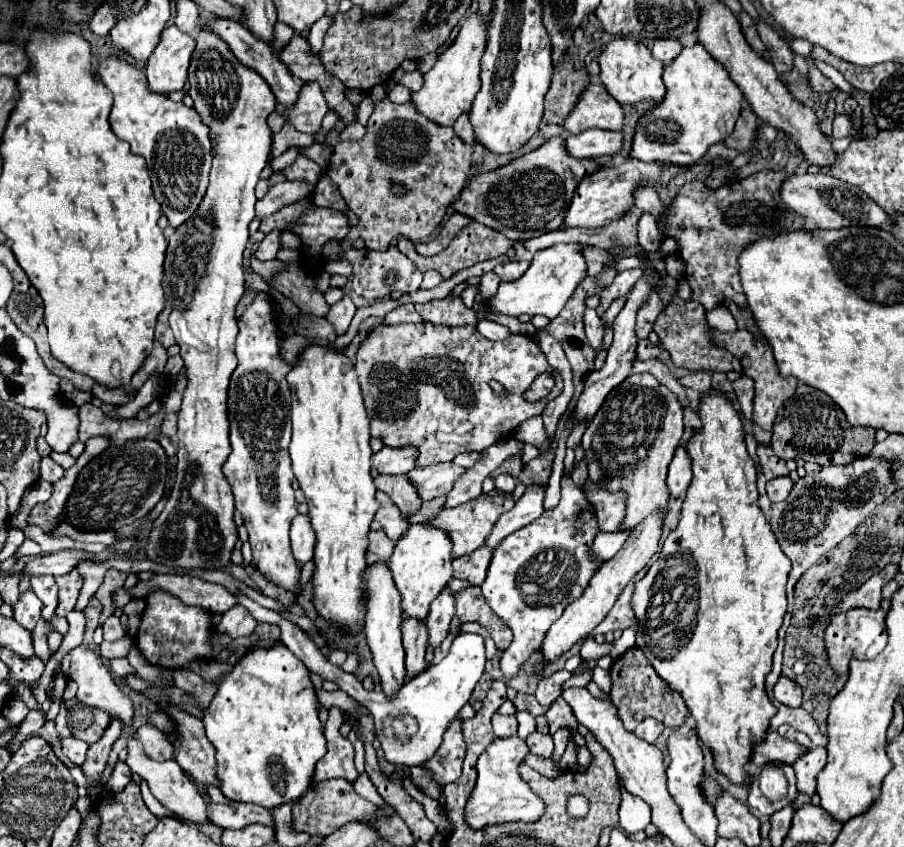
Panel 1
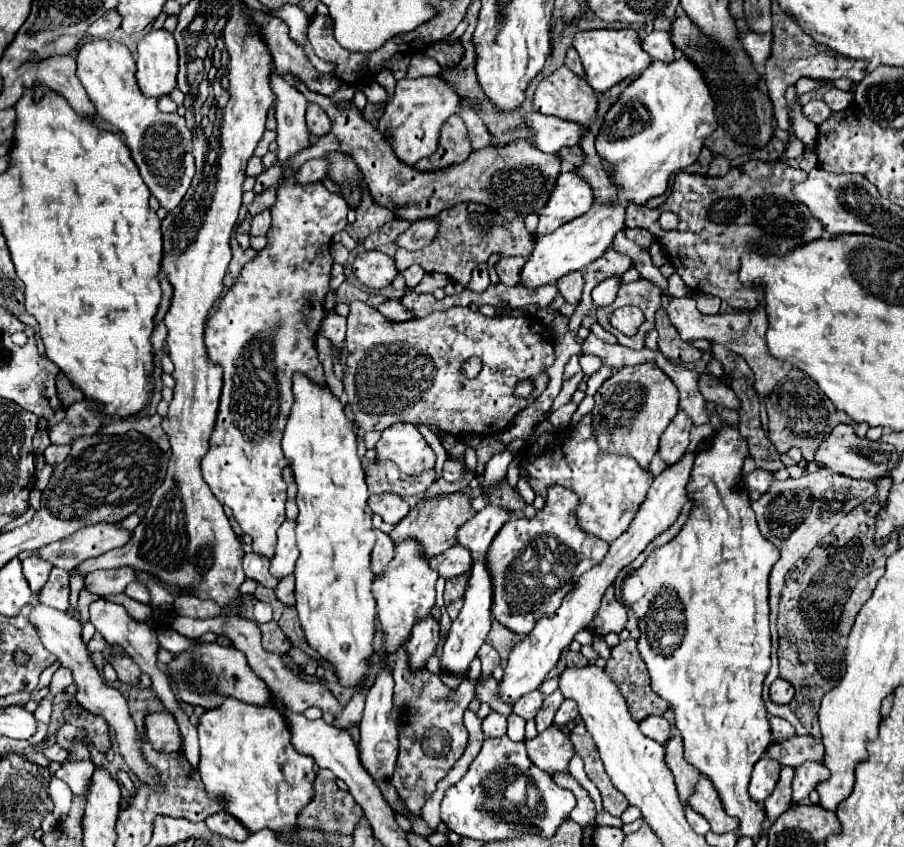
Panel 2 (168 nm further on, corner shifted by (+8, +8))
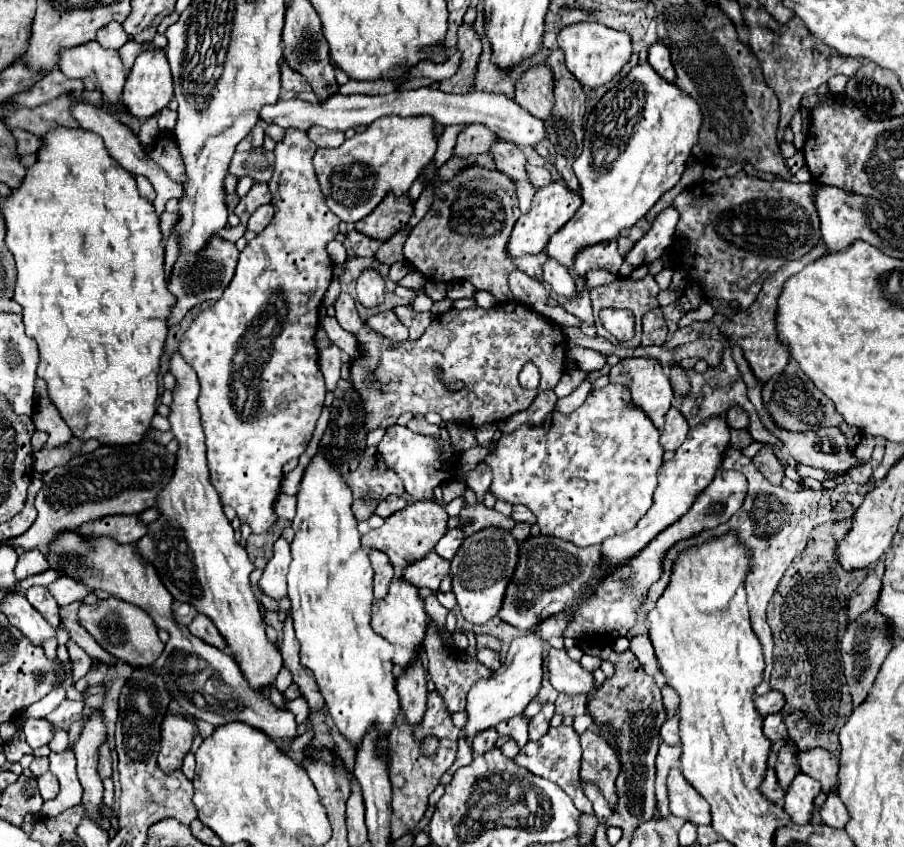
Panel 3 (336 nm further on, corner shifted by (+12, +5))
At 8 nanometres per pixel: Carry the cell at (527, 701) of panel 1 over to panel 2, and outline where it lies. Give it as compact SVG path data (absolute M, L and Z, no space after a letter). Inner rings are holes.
M490 675L488 679L478 679L478 685L476 685L476 693L474 693L474 699L478 699L480 703L488 703L492 707L492 711L496 713L502 713L502 715L510 715L510 709L506 703L500 703L500 699L496 699L496 679Z

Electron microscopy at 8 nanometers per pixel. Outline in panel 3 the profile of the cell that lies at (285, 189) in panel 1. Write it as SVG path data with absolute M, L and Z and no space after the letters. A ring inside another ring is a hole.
M390 114L372 122L366 132L344 140L338 148L318 148L312 162L330 210L344 222L358 222L368 216L388 192L396 196L406 194L436 152L438 138L434 128L436 120L428 116L404 118Z

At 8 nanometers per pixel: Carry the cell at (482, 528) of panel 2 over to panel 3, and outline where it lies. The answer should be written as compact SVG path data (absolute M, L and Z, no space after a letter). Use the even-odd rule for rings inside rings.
M456 526L456 528L448 530L448 532L442 536L442 540L436 544L434 550L436 550L436 554L440 554L442 558L452 560L454 554L456 554L456 550L460 548L460 542L464 542L464 538L466 538L464 528L462 528L462 526Z

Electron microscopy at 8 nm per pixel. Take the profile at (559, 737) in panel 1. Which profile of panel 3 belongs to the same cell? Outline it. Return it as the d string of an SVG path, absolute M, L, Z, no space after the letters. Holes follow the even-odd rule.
M560 694L556 698L556 714L560 716L582 716L586 714L588 710L588 698L586 696L566 696L566 694Z

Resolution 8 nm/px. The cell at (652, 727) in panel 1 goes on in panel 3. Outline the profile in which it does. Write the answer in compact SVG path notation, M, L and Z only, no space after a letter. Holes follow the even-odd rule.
M672 716L668 718L662 728L660 728L660 738L662 742L674 746L674 744L680 744L680 736L678 736L678 716Z

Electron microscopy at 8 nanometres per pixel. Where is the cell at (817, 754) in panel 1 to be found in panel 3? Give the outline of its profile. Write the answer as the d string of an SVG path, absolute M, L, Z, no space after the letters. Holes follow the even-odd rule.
M798 774L794 782L790 784L786 796L784 796L784 812L792 818L796 824L808 824L812 806L814 806L814 796L820 792L820 782L806 774Z

